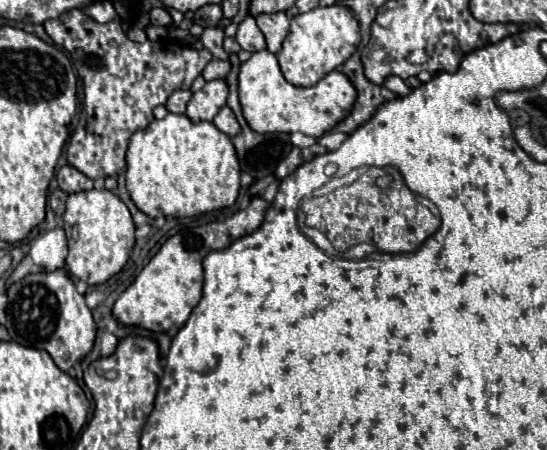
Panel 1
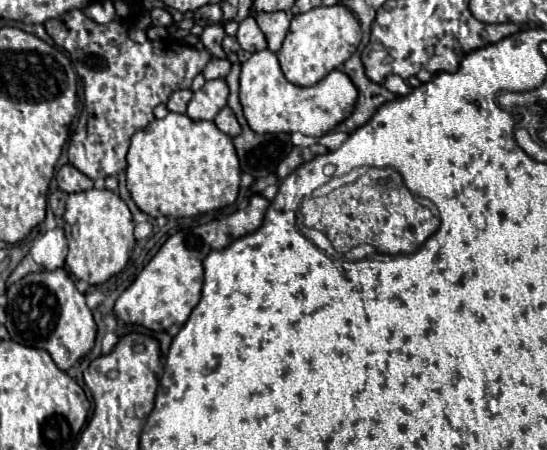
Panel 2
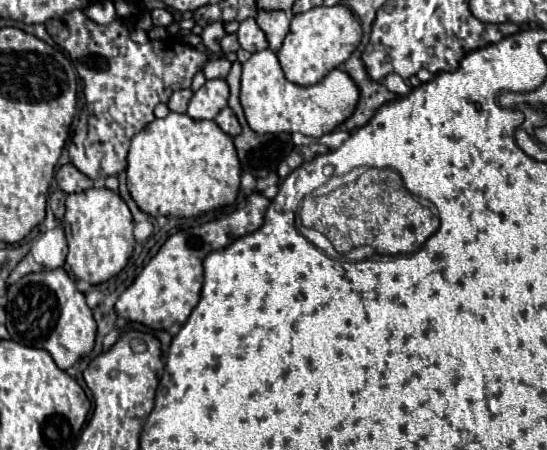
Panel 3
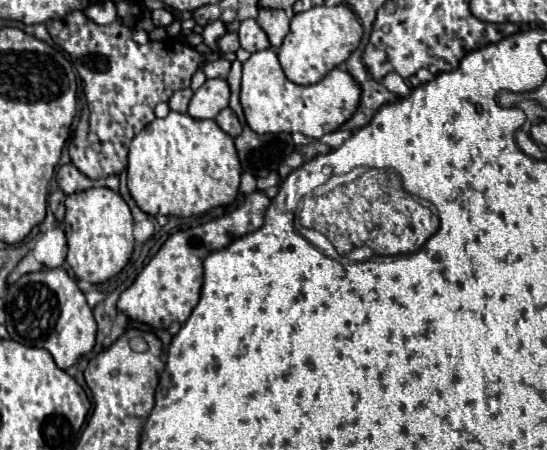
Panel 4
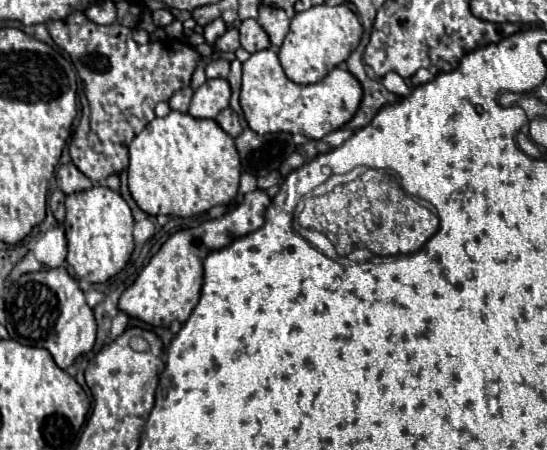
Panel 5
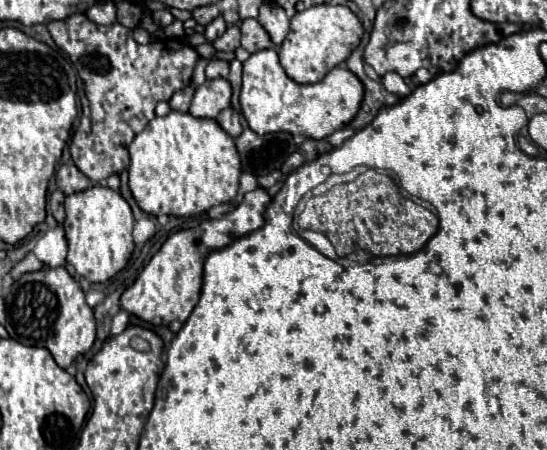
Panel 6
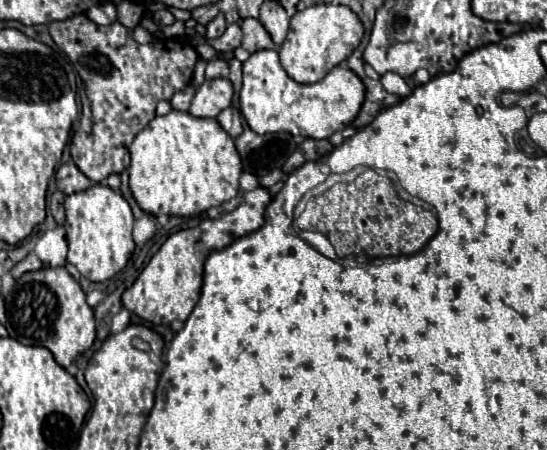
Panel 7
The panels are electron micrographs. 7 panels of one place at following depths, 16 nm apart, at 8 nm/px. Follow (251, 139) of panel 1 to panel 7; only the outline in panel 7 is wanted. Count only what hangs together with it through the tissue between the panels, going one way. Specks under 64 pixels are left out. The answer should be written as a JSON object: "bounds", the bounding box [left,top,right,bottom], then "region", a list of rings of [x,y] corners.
{"bounds":[236,126,296,176],"region":[[[246,126],[236,138],[236,148],[244,162],[244,170],[264,176],[272,168],[280,168],[286,162],[286,158],[296,150],[296,142],[286,132],[260,136]]]}

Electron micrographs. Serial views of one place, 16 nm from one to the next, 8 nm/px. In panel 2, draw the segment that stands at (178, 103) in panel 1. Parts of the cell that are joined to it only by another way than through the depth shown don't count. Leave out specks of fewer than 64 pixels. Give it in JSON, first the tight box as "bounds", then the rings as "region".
{"bounds":[168,90,192,114],"region":[[[176,90],[172,96],[170,96],[170,100],[168,100],[168,110],[170,112],[178,112],[178,114],[184,114],[186,112],[186,106],[188,106],[188,102],[190,102],[190,98],[192,98],[192,90]]]}

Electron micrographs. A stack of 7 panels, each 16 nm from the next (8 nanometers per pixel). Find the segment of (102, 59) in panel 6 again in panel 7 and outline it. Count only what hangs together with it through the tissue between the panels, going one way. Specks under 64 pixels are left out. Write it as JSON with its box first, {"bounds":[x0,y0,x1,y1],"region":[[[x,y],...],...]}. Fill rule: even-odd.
{"bounds":[48,14,198,182],"region":[[[86,14],[72,16],[64,22],[52,22],[52,24],[48,24],[48,30],[50,30],[50,36],[56,42],[56,46],[62,48],[68,54],[68,58],[72,60],[74,68],[78,70],[80,78],[84,80],[84,84],[88,88],[90,104],[92,104],[92,108],[96,108],[96,112],[92,112],[92,116],[90,116],[90,104],[86,102],[82,118],[80,118],[80,126],[70,141],[71,156],[74,158],[76,166],[92,182],[102,182],[110,174],[114,174],[114,172],[120,174],[124,168],[128,168],[128,164],[130,164],[128,146],[132,144],[136,134],[142,128],[146,128],[148,122],[156,116],[156,104],[160,100],[170,100],[172,94],[176,92],[176,86],[178,86],[178,90],[182,90],[190,84],[194,66],[198,62],[198,52],[192,46],[186,46],[178,40],[164,40],[164,42],[156,40],[156,42],[142,46],[142,44],[134,42],[132,30],[128,30],[120,22],[114,22],[108,26],[98,26]],[[92,118],[94,118],[94,128],[92,128]],[[86,134],[90,134],[92,142],[94,142],[92,148],[88,146]]]}

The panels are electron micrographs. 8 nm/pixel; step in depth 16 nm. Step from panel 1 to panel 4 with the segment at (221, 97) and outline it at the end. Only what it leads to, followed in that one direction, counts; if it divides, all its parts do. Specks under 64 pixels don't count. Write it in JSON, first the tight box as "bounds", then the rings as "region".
{"bounds":[188,80,230,118],"region":[[[206,80],[192,96],[188,114],[192,118],[216,118],[220,110],[228,106],[230,100],[230,86],[226,80]]]}

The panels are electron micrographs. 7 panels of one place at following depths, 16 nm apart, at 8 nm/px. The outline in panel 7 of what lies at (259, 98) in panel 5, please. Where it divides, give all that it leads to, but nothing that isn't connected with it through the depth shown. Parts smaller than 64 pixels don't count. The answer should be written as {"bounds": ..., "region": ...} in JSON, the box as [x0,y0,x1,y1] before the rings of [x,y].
{"bounds":[238,50,364,138],"region":[[[258,50],[244,62],[244,82],[238,100],[242,116],[256,134],[290,132],[306,138],[330,138],[354,122],[364,94],[364,82],[350,68],[336,66],[320,82],[298,84],[284,72],[276,50]]]}

